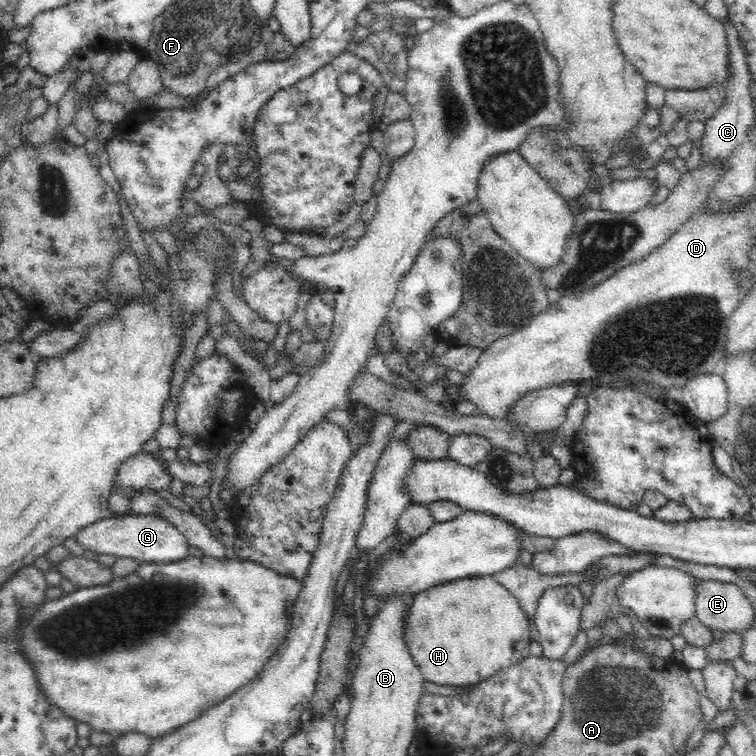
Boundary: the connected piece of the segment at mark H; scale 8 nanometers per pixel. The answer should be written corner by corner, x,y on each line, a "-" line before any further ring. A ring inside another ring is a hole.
493,576
466,577
417,592
404,618
404,639
428,682
440,686
476,685
530,655
534,637
528,629
528,619
518,599

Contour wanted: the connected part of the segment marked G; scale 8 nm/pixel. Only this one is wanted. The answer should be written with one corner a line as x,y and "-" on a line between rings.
118,515
95,520
75,534
77,543
85,551
96,554
115,554
116,557
135,558
140,562
168,563
182,560
189,555
187,540
182,533
162,517
150,515

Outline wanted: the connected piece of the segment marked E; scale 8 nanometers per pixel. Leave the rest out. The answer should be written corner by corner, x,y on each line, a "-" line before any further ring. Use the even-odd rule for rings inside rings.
697,579
693,592
694,616
704,626
724,633
750,628
754,606
734,583

